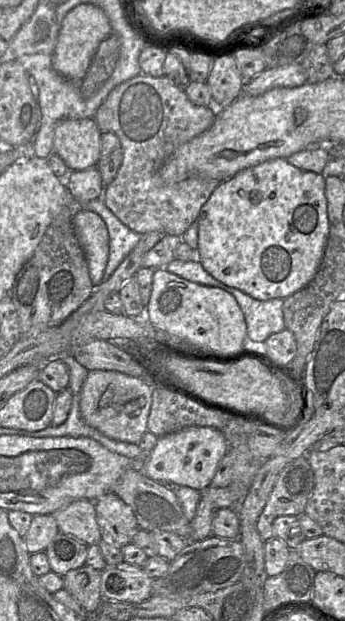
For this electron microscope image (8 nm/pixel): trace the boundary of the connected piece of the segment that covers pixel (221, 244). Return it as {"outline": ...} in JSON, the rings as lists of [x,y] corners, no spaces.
{"outline":[[[274,158],[257,165],[245,168],[227,180],[219,183],[197,216],[197,248],[196,257],[202,267],[212,277],[226,286],[236,288],[257,300],[274,298],[285,299],[305,287],[314,277],[321,262],[328,237],[327,205],[324,193],[325,175],[312,171],[301,170],[291,165],[286,158]]]}

